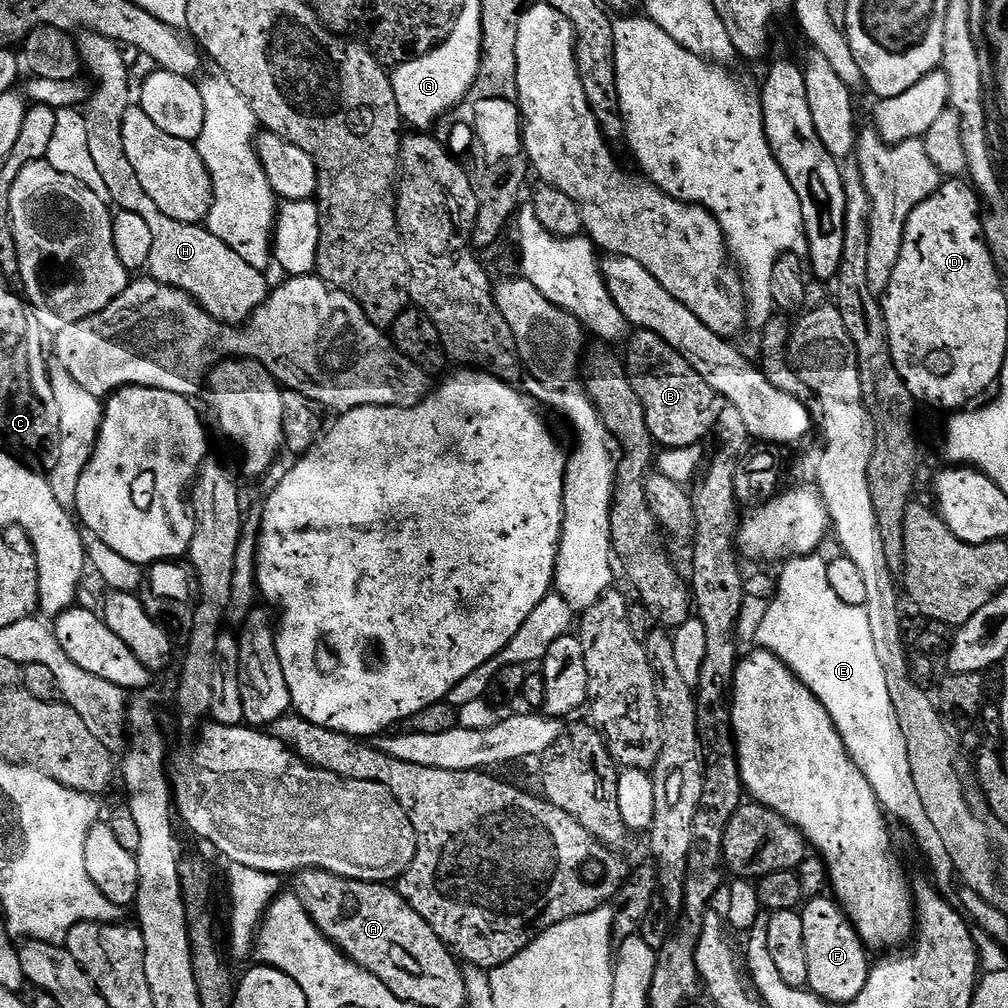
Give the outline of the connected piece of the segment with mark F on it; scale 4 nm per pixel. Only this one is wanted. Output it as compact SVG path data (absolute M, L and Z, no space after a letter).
M831 895L811 897L799 909L802 918L802 939L806 941L806 963L810 978L807 991L818 994L833 1006L847 1006L866 990L870 971L869 949L862 942L852 919Z

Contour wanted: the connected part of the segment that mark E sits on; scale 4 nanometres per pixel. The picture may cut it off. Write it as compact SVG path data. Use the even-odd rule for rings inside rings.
M819 555L793 557L783 563L780 576L777 577L777 593L769 601L768 608L765 610L756 630L756 640L761 649L766 652L772 652L780 659L780 661L791 670L804 685L814 694L814 698L818 698L818 702L822 702L822 706L826 706L826 714L830 714L830 718L834 722L834 726L838 730L838 734L842 738L842 742L846 746L846 750L850 754L852 761L858 766L858 770L862 770L862 774L866 778L866 782L870 782L870 786L874 790L874 794L878 798L880 807L884 809L889 817L894 816L901 820L908 827L908 832L912 835L912 840L916 843L918 851L924 855L924 864L928 867L927 875L933 884L940 889L941 892L951 893L952 880L956 876L956 867L954 862L950 862L950 853L946 850L945 844L942 843L942 837L938 834L934 821L928 817L926 806L922 806L922 797L918 794L918 789L914 787L914 774L910 774L910 754L906 754L906 738L902 738L902 726L898 726L898 714L894 710L894 702L890 702L890 689L886 687L886 673L882 671L882 662L878 662L878 650L874 647L874 637L871 635L871 625L868 611L865 607L850 606L849 603L843 602L835 593L833 586L830 584L829 570L827 561L818 558Z

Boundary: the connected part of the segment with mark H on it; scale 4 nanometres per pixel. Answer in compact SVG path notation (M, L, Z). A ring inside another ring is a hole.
M97 32L83 33L79 39L81 40L75 41L74 47L80 53L80 63L86 72L96 79L96 88L94 84L86 101L86 107L83 109L86 118L86 139L90 142L90 154L94 158L94 166L98 166L103 180L106 181L106 190L110 190L111 203L117 209L120 207L122 211L137 216L144 223L143 231L152 240L150 258L146 265L147 275L166 286L190 294L213 318L221 320L224 324L237 326L247 324L248 318L256 313L256 309L268 301L270 283L268 284L267 278L264 277L265 273L261 269L250 266L250 262L245 262L240 255L234 254L234 250L230 250L230 246L226 246L222 238L214 238L214 234L209 232L207 227L178 222L167 214L162 214L162 210L154 206L146 190L142 190L142 182L138 182L138 174L134 174L134 166L130 166L130 158L126 158L126 146L122 146L122 118L126 118L126 110L134 100L133 89L132 92L128 89L128 64L123 56L125 53L121 45L115 44L110 38L99 36Z

